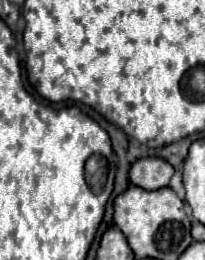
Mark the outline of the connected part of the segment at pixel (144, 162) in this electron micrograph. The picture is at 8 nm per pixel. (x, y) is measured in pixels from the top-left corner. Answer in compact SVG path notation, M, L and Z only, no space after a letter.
M161 157L139 159L131 165L129 171L129 181L145 191L157 191L169 187L171 177L173 177L173 167Z

